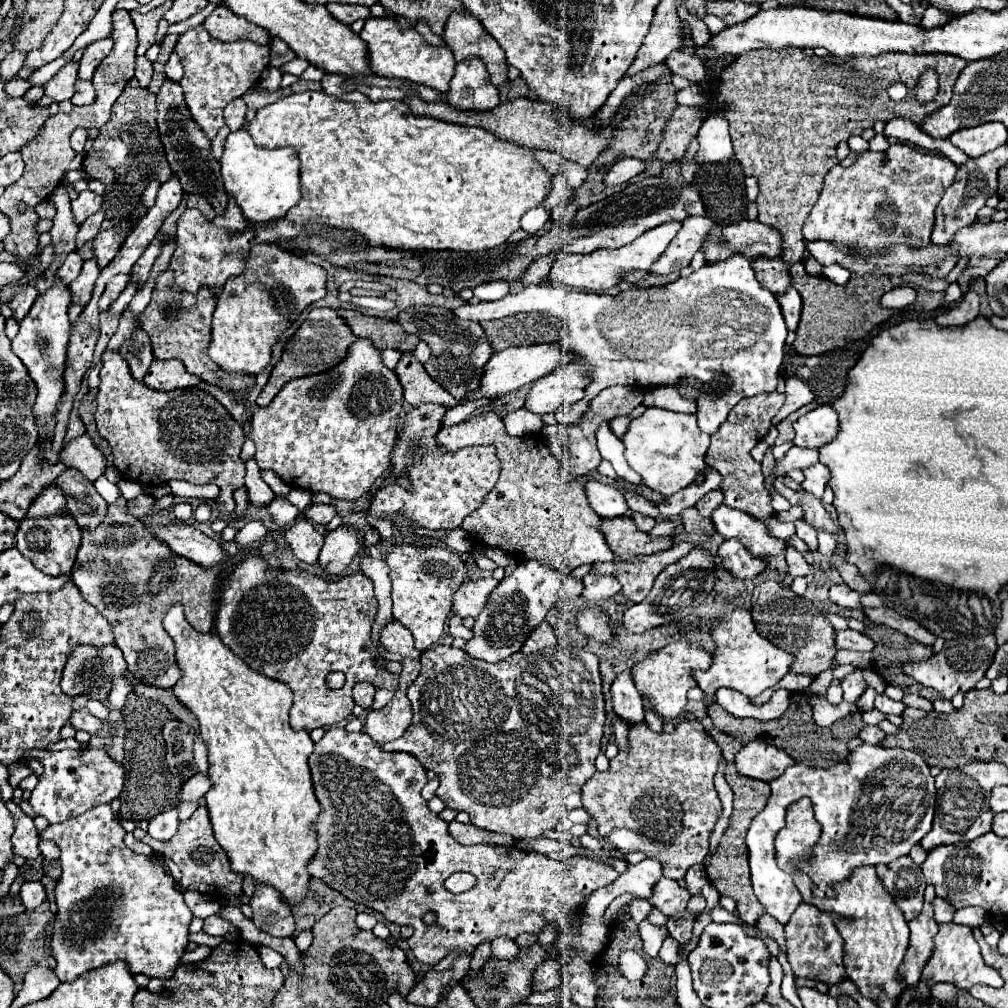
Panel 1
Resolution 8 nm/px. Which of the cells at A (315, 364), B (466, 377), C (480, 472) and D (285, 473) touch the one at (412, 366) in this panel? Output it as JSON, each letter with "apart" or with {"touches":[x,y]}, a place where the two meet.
{"A":"apart","B":{"touches":[440,384]},"C":{"touches":[432,404]},"D":{"touches":[400,384]}}

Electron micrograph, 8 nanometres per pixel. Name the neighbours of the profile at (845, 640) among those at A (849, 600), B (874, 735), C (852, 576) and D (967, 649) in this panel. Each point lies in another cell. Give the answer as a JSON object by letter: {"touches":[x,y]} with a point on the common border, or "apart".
{"A":"apart","B":"apart","C":"apart","D":"apart"}

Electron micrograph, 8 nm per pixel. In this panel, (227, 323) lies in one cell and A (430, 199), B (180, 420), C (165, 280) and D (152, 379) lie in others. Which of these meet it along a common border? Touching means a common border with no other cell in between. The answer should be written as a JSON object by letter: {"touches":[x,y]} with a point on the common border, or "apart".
{"A":{"touches":[246,261]},"B":"apart","C":{"touches":[210,341]},"D":"apart"}

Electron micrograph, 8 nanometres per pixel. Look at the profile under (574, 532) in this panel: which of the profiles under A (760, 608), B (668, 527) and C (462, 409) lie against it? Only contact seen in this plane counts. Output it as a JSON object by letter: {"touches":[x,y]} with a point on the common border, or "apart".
{"A":"apart","B":"apart","C":{"touches":[457,423]}}

